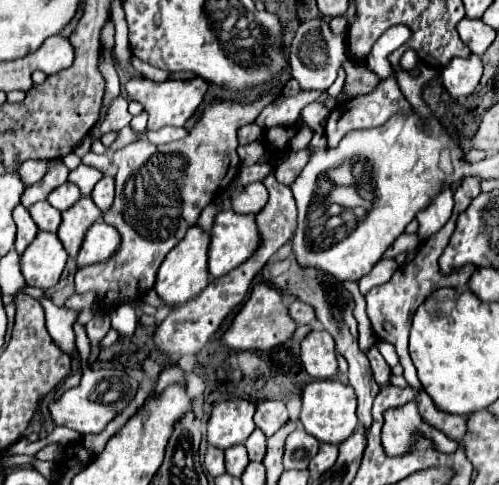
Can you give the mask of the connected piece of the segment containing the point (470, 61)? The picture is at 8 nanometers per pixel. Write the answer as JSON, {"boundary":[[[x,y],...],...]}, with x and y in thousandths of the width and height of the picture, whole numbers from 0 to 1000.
{"boundary":[[[954,111],[938,120],[910,120],[886,144],[886,173],[906,202],[938,198],[954,186],[966,157],[966,124]]]}

